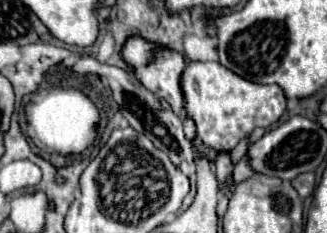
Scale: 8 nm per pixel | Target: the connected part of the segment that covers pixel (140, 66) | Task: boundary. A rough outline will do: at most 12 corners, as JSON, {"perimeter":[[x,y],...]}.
{"perimeter":[[127,38],[123,62],[155,96],[183,116],[185,134],[195,124],[183,114],[179,76],[185,60],[145,38]]}

